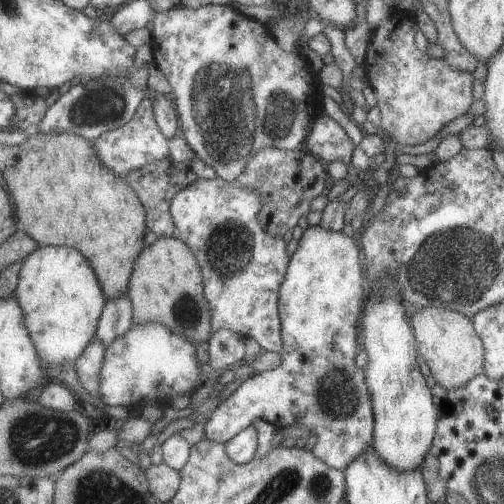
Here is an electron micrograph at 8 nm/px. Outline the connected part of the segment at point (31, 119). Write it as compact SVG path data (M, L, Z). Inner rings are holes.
M60 87L52 90L49 88L21 89L17 93L12 93L11 97L17 104L18 114L13 129L19 131L38 129L39 124L46 118L51 105L62 95Z

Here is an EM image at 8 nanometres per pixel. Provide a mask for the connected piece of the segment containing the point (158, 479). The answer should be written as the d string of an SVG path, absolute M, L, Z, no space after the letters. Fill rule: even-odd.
M166 463L151 465L145 472L149 479L149 489L152 495L162 502L168 503L178 492L181 474Z

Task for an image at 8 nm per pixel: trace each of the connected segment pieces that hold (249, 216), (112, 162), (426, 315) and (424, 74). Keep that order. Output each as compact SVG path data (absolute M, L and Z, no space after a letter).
M218 176L213 179L199 178L195 183L188 185L174 196L171 200L171 215L173 216L175 225L178 228L176 235L193 250L193 254L201 266L204 282L203 289L205 290L204 294L209 304L209 319L212 332L220 329L228 329L245 338L254 338L254 340L260 344L262 352L270 351L273 353L280 353L283 349L283 336L281 320L279 317L279 290L280 286L282 286L282 282L284 282L285 276L287 275L287 268L291 256L288 251L288 244L284 241L284 237L272 236L263 229L258 216L258 213L262 208L262 204L262 197L254 189L242 186L236 180L227 181Z
M144 97L134 113L132 120L124 126L101 134L93 141L97 150L98 158L103 165L113 170L117 175L126 178L134 169L142 168L144 165L161 161L161 158L169 156L168 139L160 130L155 119L152 101Z
M426 307L413 312L409 321L417 340L417 351L425 358L438 385L450 390L465 385L470 379L484 372L483 342L469 316L446 307Z
M392 7L386 18L380 20L371 32L371 42L365 54L364 70L367 84L377 94L377 106L381 114L381 126L400 144L414 146L430 140L455 118L468 113L473 99L474 78L468 71L453 67L446 59L430 58L414 43L417 21L412 13Z

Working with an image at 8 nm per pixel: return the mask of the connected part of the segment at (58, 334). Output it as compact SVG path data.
M66 245L42 246L27 258L16 296L26 311L26 320L37 343L42 362L54 365L55 369L58 365L66 366L72 361L80 361L97 332L101 314L108 303L108 298L104 294L96 271L90 266L89 259L80 250Z

